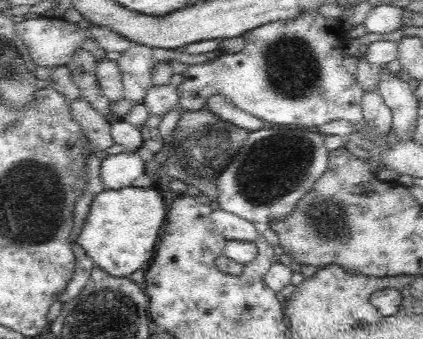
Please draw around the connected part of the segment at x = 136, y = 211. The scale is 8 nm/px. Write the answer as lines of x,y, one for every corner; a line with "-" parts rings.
157,188
105,189
96,194
91,203
77,243
92,258
95,266
110,276
129,278
136,270
144,270
152,263
158,236
165,221
166,204

